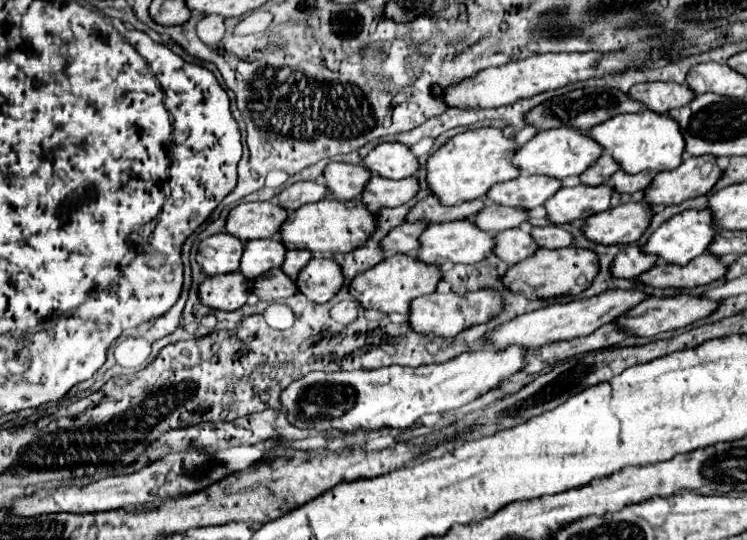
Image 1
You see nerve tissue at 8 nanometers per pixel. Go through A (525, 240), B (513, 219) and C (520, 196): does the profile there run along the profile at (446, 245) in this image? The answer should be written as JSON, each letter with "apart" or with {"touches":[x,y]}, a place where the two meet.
{"A":{"touches":[494,242]},"B":{"touches":[482,228]},"C":"apart"}

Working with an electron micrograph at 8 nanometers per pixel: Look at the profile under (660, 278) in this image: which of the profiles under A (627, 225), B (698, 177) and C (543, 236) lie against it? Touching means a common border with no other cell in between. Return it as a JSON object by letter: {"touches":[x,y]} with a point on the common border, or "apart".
{"A":"apart","B":"apart","C":"apart"}

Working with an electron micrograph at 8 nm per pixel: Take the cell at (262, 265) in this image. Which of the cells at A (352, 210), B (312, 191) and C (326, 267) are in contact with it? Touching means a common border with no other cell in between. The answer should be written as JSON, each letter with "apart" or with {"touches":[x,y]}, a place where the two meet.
{"A":{"touches":[283,243]},"B":"apart","C":"apart"}

